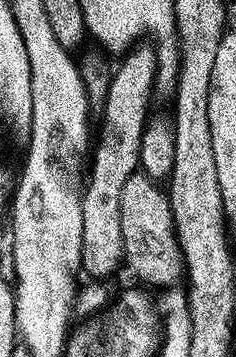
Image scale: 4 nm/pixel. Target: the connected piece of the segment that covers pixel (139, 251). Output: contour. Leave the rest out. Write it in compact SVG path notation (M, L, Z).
M139 170L135 174L131 174L131 178L127 178L127 183L123 185L123 198L119 198L119 222L123 222L123 264L127 269L130 268L131 271L134 272L135 275L138 276L141 280L146 280L149 284L165 284L161 286L169 286L174 283L173 280L177 276L177 268L182 267L183 257L179 249L179 245L177 243L177 230L173 227L173 211L171 210L171 206L169 205L168 195L163 191L162 185L158 183L156 180L152 180L150 176L146 176L144 171Z

